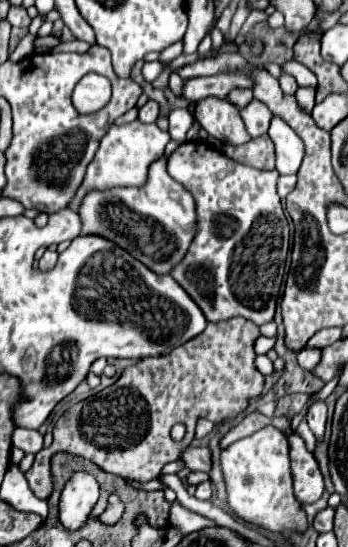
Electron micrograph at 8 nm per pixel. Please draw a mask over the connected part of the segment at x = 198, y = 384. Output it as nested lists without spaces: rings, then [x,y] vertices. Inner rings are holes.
[[[234,317],[222,323],[208,323],[202,335],[176,347],[170,355],[146,357],[136,365],[126,367],[114,385],[72,405],[56,421],[52,445],[36,453],[34,463],[26,473],[32,493],[38,499],[50,497],[50,457],[58,451],[90,459],[100,469],[122,479],[156,479],[162,467],[180,459],[180,455],[188,469],[210,473],[212,451],[208,447],[188,447],[194,439],[196,421],[200,417],[214,423],[234,419],[250,405],[250,399],[262,395],[264,377],[254,365],[254,341],[258,337],[258,325]],[[176,423],[186,425],[182,441],[170,437],[170,429]]]

